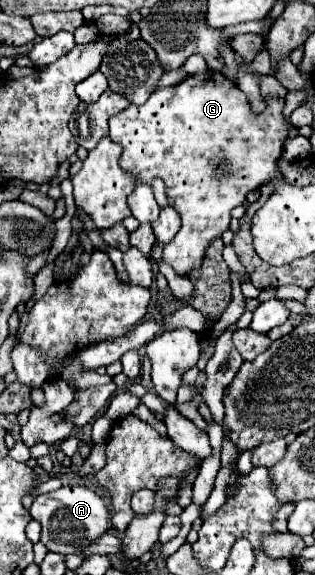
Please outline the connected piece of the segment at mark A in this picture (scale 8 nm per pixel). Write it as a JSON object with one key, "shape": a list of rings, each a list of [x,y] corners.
{"shape":[[[62,486],[54,492],[36,496],[30,506],[30,514],[42,524],[42,544],[50,552],[58,554],[82,554],[90,542],[112,528],[108,502],[84,486]]]}

